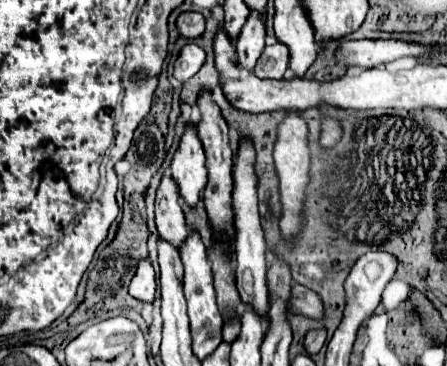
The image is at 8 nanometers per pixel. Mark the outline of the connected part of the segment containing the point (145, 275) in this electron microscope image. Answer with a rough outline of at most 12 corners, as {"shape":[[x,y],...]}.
{"shape":[[150,259],[138,261],[130,295],[152,301],[156,291]]}

